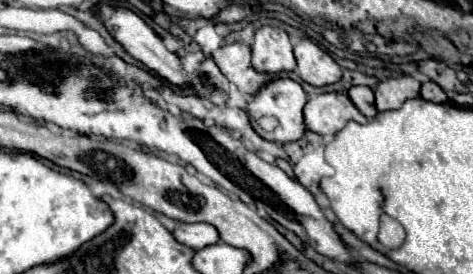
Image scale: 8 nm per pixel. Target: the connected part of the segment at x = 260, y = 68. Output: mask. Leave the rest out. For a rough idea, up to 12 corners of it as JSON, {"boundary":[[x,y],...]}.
{"boundary":[[283,28],[255,32],[253,68],[281,74],[297,68]]}

